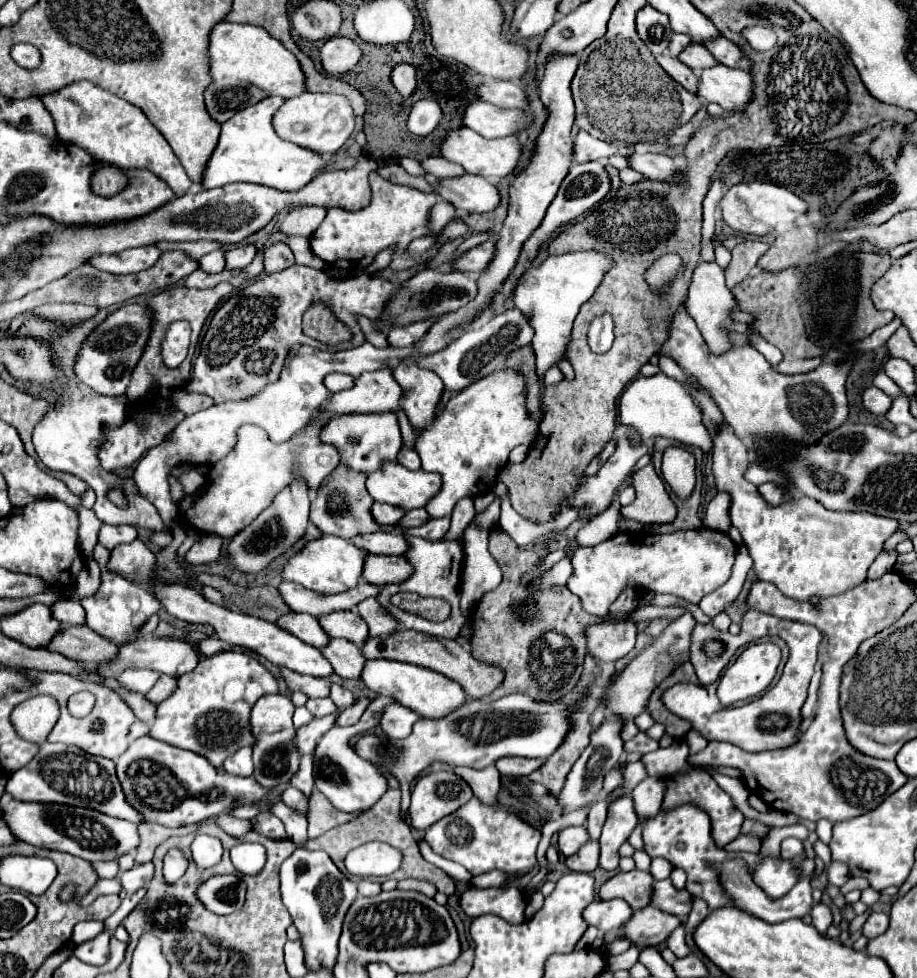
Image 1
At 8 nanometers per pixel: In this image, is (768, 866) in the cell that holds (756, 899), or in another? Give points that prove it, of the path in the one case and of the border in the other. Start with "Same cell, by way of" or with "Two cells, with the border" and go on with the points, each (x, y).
Two cells, with the border (752, 876), (753, 881), (768, 895), (768, 898), (774, 900), (784, 897), (802, 878), (810, 878)

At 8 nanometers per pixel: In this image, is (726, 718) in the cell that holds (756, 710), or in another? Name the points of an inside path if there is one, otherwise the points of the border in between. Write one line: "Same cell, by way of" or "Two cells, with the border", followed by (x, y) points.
Same cell, by way of (741, 713)

